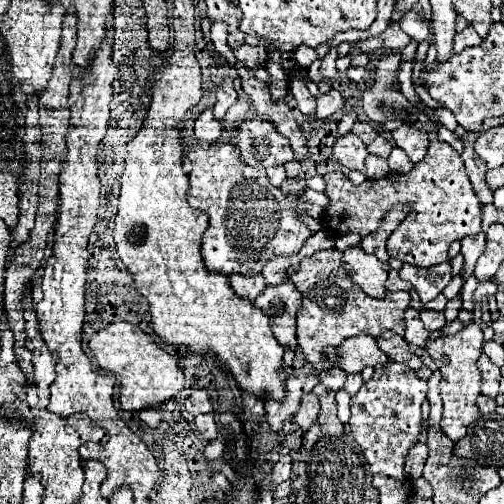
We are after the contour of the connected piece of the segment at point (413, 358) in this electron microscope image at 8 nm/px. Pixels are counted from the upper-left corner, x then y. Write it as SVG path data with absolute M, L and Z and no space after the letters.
M385 331L385 333L381 333L381 335L377 337L377 345L379 345L379 349L381 349L383 353L387 353L387 357L389 357L391 361L407 363L411 369L419 369L419 367L423 367L421 359L409 349L407 341L405 341L401 335L393 333L393 331Z

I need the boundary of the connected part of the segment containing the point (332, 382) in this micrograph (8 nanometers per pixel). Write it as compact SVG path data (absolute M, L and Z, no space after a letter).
M331 369L329 373L321 373L321 383L327 387L327 389L333 389L333 391L339 391L345 383L345 373L339 371L339 369Z

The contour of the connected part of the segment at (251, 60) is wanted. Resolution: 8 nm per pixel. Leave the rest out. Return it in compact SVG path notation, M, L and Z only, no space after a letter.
M243 44L242 46L235 48L233 50L238 61L244 62L247 68L252 68L256 65L258 58L256 55L259 55L258 47L251 46L248 44Z

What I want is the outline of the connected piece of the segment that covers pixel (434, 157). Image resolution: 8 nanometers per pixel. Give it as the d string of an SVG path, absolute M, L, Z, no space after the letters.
M433 141L425 159L419 161L409 173L391 173L383 179L365 179L359 187L355 187L343 171L335 171L325 175L325 183L325 195L331 199L331 205L323 213L323 225L333 237L353 229L365 237L379 227L389 207L397 203L411 205L413 211L389 235L387 253L415 267L445 263L451 241L481 231L481 205L465 173L463 159L445 141Z

